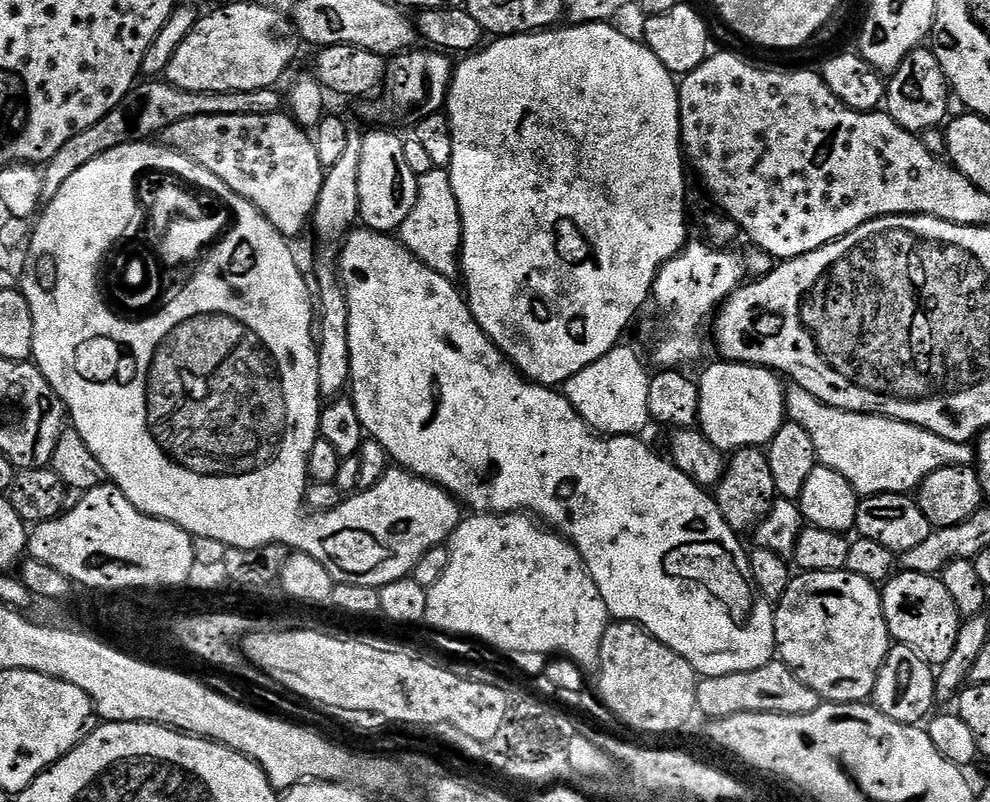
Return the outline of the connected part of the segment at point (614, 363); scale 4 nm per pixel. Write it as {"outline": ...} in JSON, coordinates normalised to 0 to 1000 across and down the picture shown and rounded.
{"outline":[[[627,426],[618,434],[612,441],[608,441],[608,446],[604,446],[604,451],[596,451],[596,456],[592,456],[588,461],[584,461],[584,466],[580,466],[569,480],[568,488],[570,495],[580,506],[580,511],[590,525],[593,526],[595,534],[603,541],[615,544],[642,544],[646,541],[654,529],[657,529],[655,517],[655,507],[657,506],[657,464],[651,460],[651,454],[646,450],[646,444],[638,434],[633,434],[633,428]]]}

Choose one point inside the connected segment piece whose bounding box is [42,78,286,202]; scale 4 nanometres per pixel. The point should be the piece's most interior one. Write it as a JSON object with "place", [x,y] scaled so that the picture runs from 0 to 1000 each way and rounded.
{"place":[149,136]}

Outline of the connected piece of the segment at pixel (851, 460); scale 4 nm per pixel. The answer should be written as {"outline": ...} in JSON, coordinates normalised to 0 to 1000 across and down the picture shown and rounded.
{"outline":[[[803,481],[793,488],[792,506],[795,522],[818,541],[825,575],[831,582],[851,591],[870,621],[892,613],[920,615],[935,595],[943,591],[943,586],[978,581],[984,574],[981,552],[960,551],[934,534],[910,524],[881,519],[877,514],[856,514],[831,504],[822,496],[822,491]]]}

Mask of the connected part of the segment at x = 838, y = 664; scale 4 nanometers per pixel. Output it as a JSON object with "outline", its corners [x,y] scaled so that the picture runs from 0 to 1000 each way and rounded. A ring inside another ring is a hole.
{"outline":[[[859,712],[808,713],[801,717],[794,741],[783,749],[782,786],[787,822],[818,860],[828,867],[829,874],[841,878],[867,878],[880,869],[887,850],[887,840],[897,819],[903,799],[897,789],[893,769],[893,746],[890,734],[875,721]]]}

